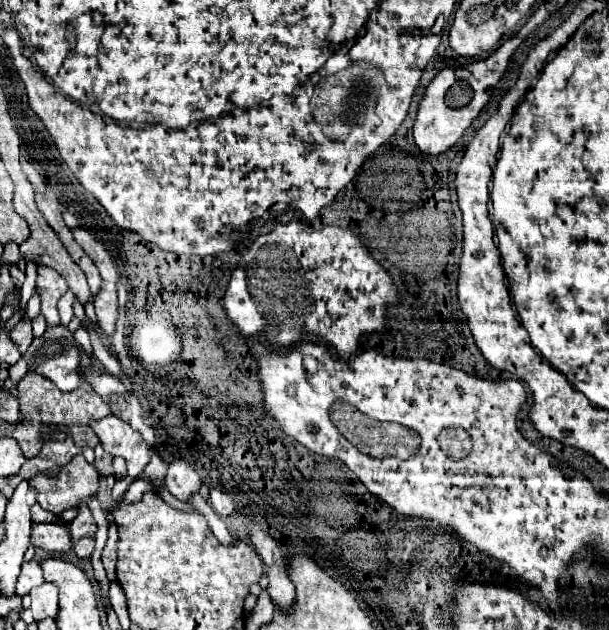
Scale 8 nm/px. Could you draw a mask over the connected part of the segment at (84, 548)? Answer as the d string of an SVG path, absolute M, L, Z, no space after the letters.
M83 537L83 539L79 539L79 541L73 545L73 551L77 553L79 559L91 559L93 549L95 549L95 541L93 541L93 537L89 537L89 539Z

